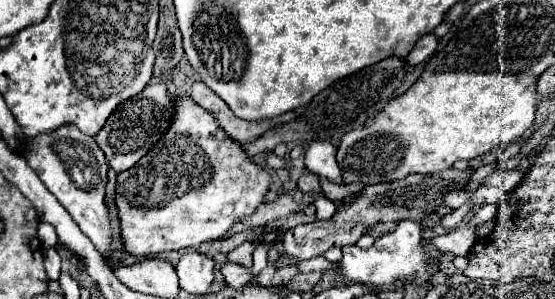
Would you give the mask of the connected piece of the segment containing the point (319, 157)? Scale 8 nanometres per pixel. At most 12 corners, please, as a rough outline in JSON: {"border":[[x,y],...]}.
{"border":[[313,141],[305,167],[333,183],[341,183],[331,141]]}

